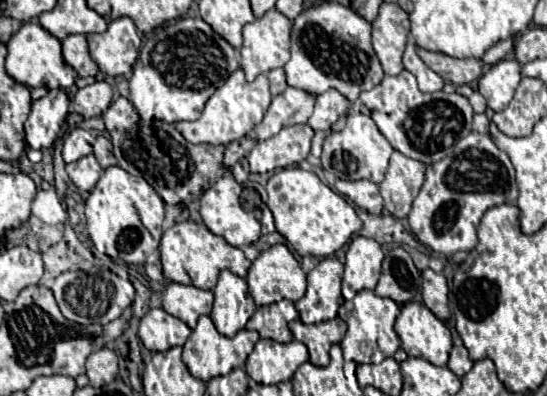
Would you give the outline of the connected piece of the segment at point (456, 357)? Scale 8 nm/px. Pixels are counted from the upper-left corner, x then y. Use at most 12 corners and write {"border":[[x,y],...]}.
{"border":[[455,344],[447,364],[459,378],[473,368],[463,344]]}

